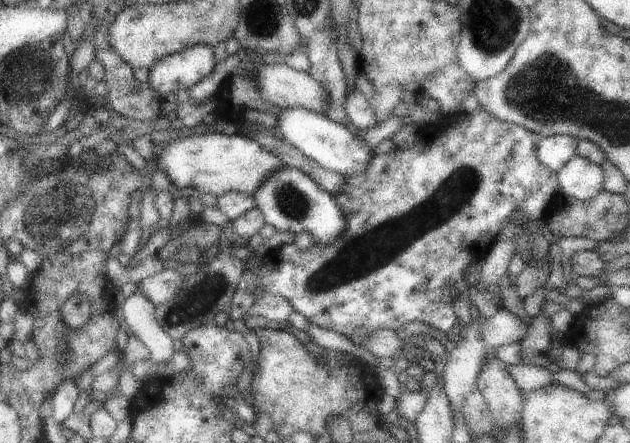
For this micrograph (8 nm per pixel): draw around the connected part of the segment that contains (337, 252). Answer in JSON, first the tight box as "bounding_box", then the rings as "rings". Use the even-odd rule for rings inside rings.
{"bounding_box":[257,108,560,347],"rings":[[[479,108],[477,111],[472,113],[467,113],[465,111],[461,111],[459,113],[453,113],[449,116],[441,115],[441,119],[439,123],[435,125],[435,129],[429,131],[421,130],[420,134],[418,134],[415,143],[413,143],[413,147],[409,147],[409,149],[393,149],[384,154],[375,154],[373,159],[369,161],[369,167],[367,167],[367,171],[365,173],[357,173],[357,175],[353,175],[353,177],[345,177],[345,185],[341,187],[341,191],[337,191],[333,196],[333,199],[337,200],[337,205],[341,207],[341,211],[343,211],[343,215],[345,215],[345,219],[347,219],[347,229],[343,231],[343,235],[337,239],[337,241],[333,241],[333,243],[329,243],[329,245],[325,245],[325,243],[314,243],[308,249],[302,250],[293,242],[290,243],[282,243],[275,251],[274,260],[271,261],[270,264],[264,263],[259,269],[259,277],[257,277],[257,286],[263,287],[263,291],[275,296],[281,296],[287,299],[289,303],[291,303],[291,307],[293,307],[293,311],[297,311],[297,313],[301,313],[301,315],[305,316],[309,322],[315,323],[315,325],[319,325],[324,329],[331,329],[335,332],[338,332],[341,335],[344,335],[353,343],[357,345],[357,347],[361,347],[359,343],[365,339],[365,337],[369,337],[373,331],[380,330],[381,328],[386,330],[393,330],[396,332],[400,332],[403,329],[403,325],[405,323],[409,323],[412,321],[421,321],[425,325],[438,330],[441,333],[447,333],[448,335],[453,335],[454,332],[459,328],[457,325],[457,321],[459,321],[459,317],[457,317],[457,311],[455,311],[455,291],[465,291],[467,289],[467,283],[465,283],[465,271],[467,269],[461,269],[461,267],[465,267],[465,265],[469,265],[473,259],[482,260],[490,250],[490,247],[495,242],[497,235],[500,235],[500,232],[503,230],[503,227],[509,223],[509,221],[513,221],[513,219],[517,219],[517,217],[527,217],[529,221],[538,221],[541,220],[548,210],[548,207],[560,199],[560,184],[557,179],[557,172],[551,171],[549,167],[545,167],[539,159],[537,159],[537,143],[540,141],[542,137],[539,134],[533,133],[524,127],[519,127],[518,125],[513,125],[512,123],[507,123],[506,121],[501,121],[497,119],[497,117],[493,117],[491,113],[485,111],[483,108]]]}

